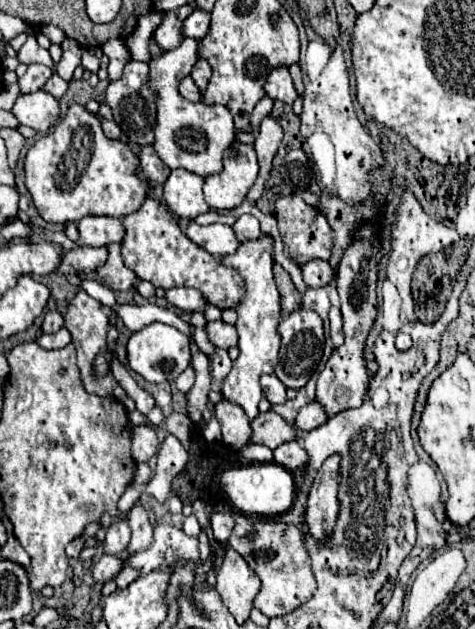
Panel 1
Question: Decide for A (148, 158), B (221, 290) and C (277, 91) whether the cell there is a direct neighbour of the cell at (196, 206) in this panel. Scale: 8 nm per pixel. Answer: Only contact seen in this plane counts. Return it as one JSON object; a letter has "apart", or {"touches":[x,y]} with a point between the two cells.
{"A":{"touches":[166,178]},"B":{"touches":[169,209]},"C":"apart"}

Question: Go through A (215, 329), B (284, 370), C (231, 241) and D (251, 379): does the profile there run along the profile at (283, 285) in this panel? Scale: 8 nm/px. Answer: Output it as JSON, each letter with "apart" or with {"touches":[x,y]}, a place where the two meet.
{"A":"apart","B":{"touches":[292,311]},"C":"apart","D":{"touches":[277,289]}}

